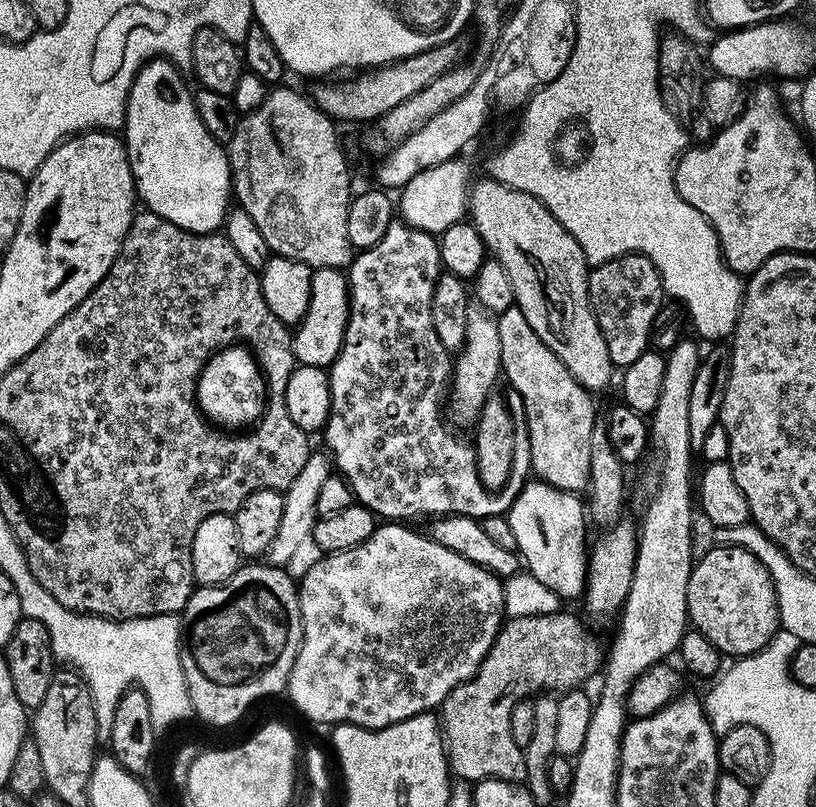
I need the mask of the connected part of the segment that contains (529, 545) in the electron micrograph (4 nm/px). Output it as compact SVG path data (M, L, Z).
M533 479L519 489L516 501L506 514L510 522L510 530L514 530L516 552L526 565L526 572L548 586L561 601L568 602L584 595L584 577L588 575L588 558L590 555L590 540L588 542L588 528L586 523L586 508L581 497L575 492L563 492L554 486L545 484L543 480Z

